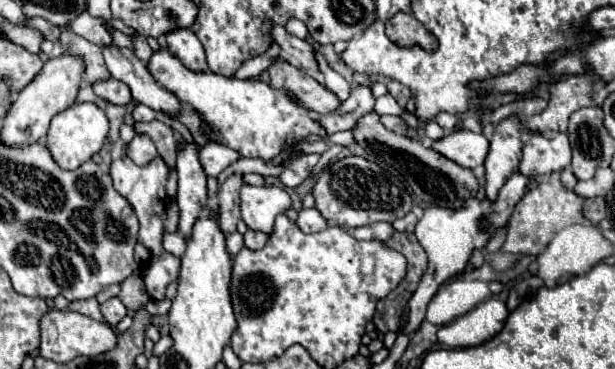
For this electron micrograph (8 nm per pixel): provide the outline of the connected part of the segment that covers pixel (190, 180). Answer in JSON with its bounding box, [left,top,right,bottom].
[177,143,207,239]

